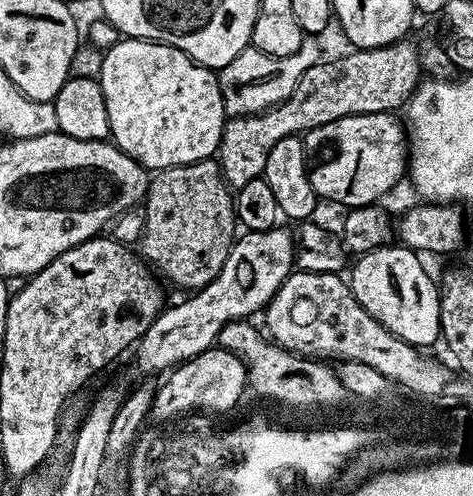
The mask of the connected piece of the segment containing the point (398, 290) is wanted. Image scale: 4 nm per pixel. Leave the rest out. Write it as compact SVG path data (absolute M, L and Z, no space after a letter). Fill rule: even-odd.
M402 244L382 246L360 254L350 267L349 285L357 304L369 312L386 330L393 332L411 346L428 348L440 341L439 296L440 287L427 275L423 262L416 251Z

